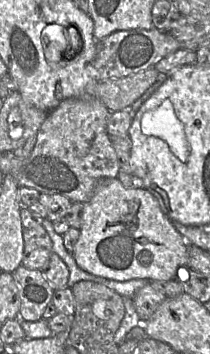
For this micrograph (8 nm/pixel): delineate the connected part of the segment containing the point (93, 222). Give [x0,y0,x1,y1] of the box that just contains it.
[72,178,188,281]

